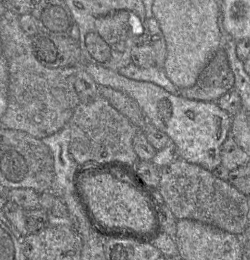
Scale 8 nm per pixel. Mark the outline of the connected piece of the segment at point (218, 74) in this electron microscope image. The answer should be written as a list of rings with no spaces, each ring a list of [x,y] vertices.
[[[220,47],[203,68],[196,83],[179,89],[178,95],[200,101],[217,101],[223,94],[234,89],[234,75],[225,50]]]

